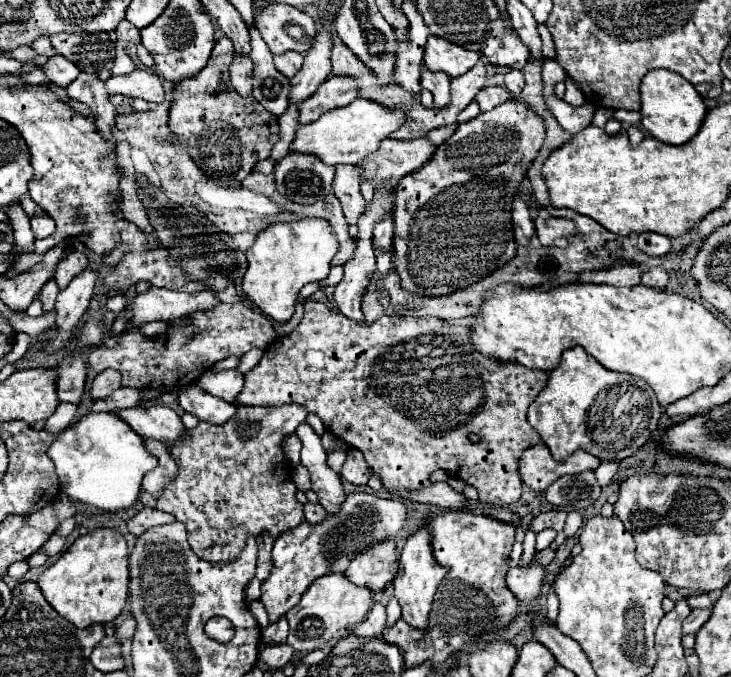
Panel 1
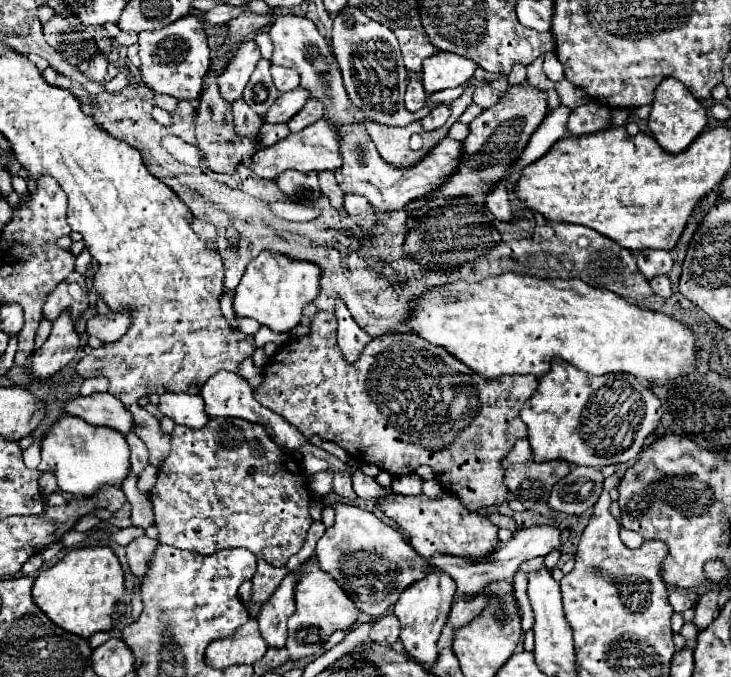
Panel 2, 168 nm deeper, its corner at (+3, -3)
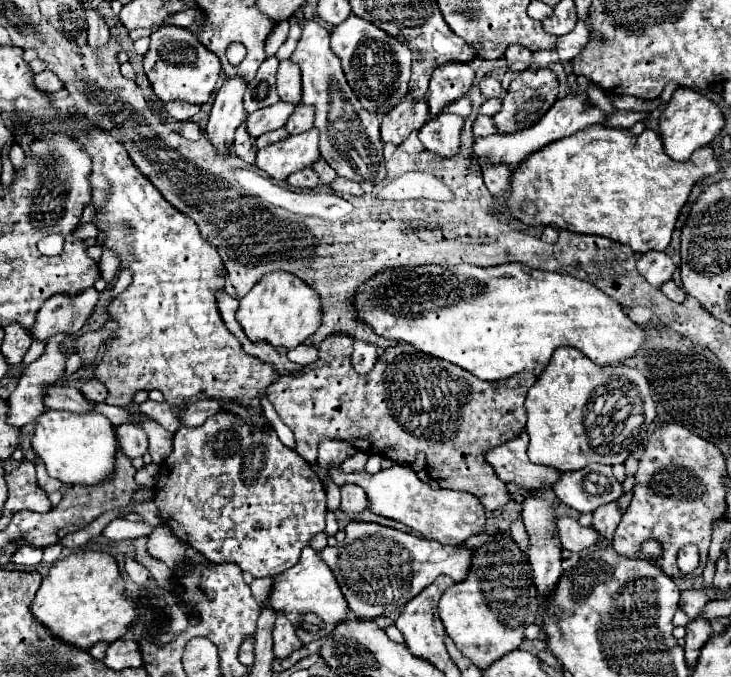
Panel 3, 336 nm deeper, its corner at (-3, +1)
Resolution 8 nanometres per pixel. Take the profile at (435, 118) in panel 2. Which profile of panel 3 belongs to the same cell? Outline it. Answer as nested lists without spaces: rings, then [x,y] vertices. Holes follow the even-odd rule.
[[[443,112],[435,122],[427,122],[419,130],[419,140],[425,146],[425,150],[441,156],[441,158],[453,158],[461,148],[461,128],[463,118],[455,114]]]

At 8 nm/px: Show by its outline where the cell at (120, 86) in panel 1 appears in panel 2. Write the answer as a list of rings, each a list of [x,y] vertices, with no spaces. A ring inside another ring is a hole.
[[[155,94],[153,96],[153,104],[159,106],[159,108],[163,108],[163,110],[167,110],[167,112],[173,112],[175,106],[177,106],[177,100],[173,100],[173,98],[165,96],[165,94]]]

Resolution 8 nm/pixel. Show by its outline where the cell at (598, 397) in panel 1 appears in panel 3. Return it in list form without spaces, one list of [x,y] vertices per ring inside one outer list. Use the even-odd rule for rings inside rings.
[[[559,348],[553,352],[547,368],[537,378],[537,382],[529,388],[527,400],[527,434],[531,438],[529,444],[529,458],[535,464],[551,466],[559,472],[573,472],[581,470],[589,464],[601,462],[601,464],[623,464],[627,456],[639,448],[647,434],[647,426],[653,422],[655,404],[651,400],[649,382],[647,378],[627,366],[597,366],[587,356],[583,356],[575,348]],[[639,414],[639,430],[633,430],[625,434],[627,418]]]

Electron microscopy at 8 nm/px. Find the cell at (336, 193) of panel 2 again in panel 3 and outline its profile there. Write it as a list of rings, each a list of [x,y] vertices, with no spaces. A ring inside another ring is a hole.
[[[319,158],[319,160],[315,160],[313,162],[313,166],[311,166],[315,172],[317,172],[317,176],[319,176],[319,180],[323,182],[323,184],[329,184],[329,182],[333,182],[335,178],[337,178],[337,174],[335,174],[335,170],[323,160],[323,158]]]

